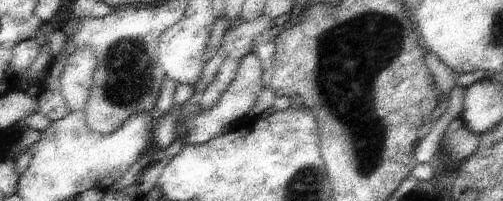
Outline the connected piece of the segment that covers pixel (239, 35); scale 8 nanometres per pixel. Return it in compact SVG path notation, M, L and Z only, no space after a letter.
M259 16L251 22L241 22L239 26L235 28L227 28L225 30L225 36L223 36L223 44L221 44L221 50L225 54L223 58L223 64L221 68L217 70L215 78L209 82L209 86L205 88L201 100L199 100L199 106L203 110L209 110L213 108L219 98L223 96L223 92L231 86L233 78L237 76L237 70L241 66L241 60L247 56L247 54L253 54L253 40L257 36L269 36L271 40L279 34L279 28L273 26L273 18L269 16Z

